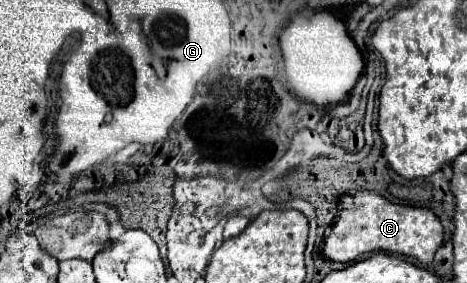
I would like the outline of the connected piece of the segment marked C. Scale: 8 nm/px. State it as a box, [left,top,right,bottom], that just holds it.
[325,190,443,264]

